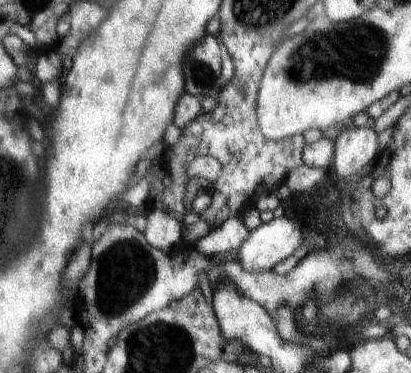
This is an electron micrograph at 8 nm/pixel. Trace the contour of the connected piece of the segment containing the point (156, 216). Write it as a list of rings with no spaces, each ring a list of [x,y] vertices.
[[[151,210],[147,212],[146,220],[148,225],[143,233],[150,247],[168,252],[182,240],[182,222],[170,212]]]

